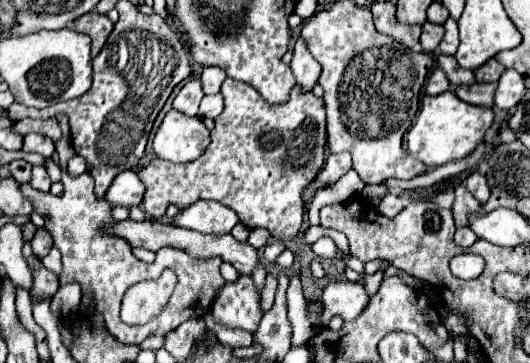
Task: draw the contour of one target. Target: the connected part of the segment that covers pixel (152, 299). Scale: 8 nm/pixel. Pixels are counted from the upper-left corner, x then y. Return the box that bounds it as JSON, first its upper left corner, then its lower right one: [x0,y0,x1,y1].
[122,269,176,325]

